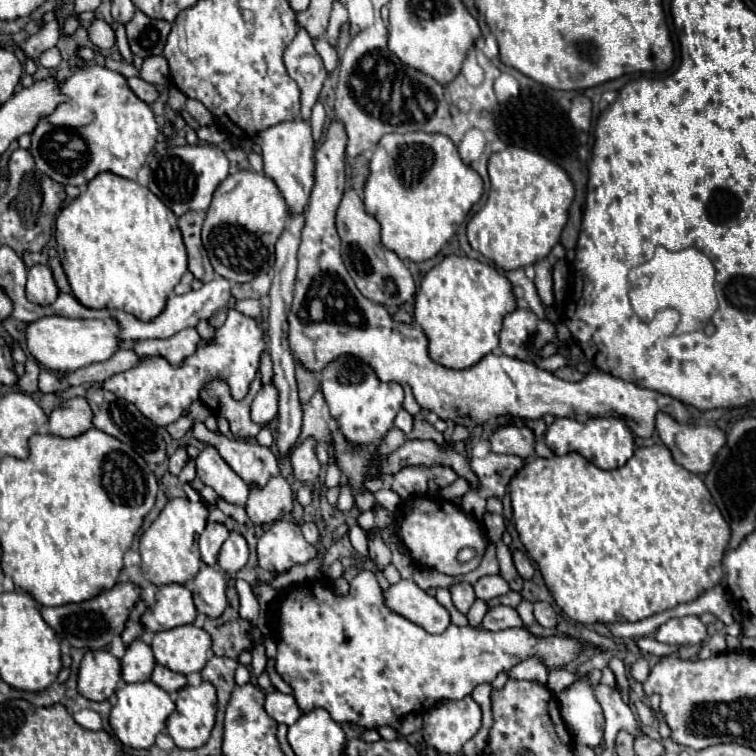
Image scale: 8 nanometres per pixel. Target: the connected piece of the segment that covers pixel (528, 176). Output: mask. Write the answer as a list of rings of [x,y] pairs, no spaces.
[[[507,146],[502,152],[494,152],[488,160],[488,172],[492,188],[488,192],[486,206],[480,212],[476,212],[468,222],[470,246],[502,270],[524,268],[546,258],[560,240],[560,232],[568,220],[568,208],[574,200],[574,186],[568,174],[548,158],[519,146]]]

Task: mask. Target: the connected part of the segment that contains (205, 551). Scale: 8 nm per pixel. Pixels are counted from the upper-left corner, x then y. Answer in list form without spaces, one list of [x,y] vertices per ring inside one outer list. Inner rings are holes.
[[[208,522],[204,532],[198,538],[198,546],[200,546],[200,554],[202,554],[202,562],[208,566],[216,566],[216,556],[224,544],[224,540],[228,538],[228,530],[224,524],[212,524]]]

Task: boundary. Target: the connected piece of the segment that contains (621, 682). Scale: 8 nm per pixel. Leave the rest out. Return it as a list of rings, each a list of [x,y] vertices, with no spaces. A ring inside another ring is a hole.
[[[614,657],[610,660],[608,664],[609,668],[613,671],[618,686],[620,686],[620,689],[624,692],[629,692],[629,682],[627,678],[627,668],[625,664],[622,662],[622,660]]]

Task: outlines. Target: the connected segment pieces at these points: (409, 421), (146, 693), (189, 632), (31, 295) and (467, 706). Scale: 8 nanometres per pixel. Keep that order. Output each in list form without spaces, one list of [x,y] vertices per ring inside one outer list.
[[[400,410],[398,416],[396,416],[396,420],[394,420],[394,424],[396,424],[396,428],[400,428],[404,434],[410,434],[412,428],[414,428],[414,418],[412,418],[406,410]]]
[[[134,682],[134,684],[122,684],[116,690],[116,704],[110,712],[110,726],[118,740],[124,746],[130,748],[150,748],[154,744],[156,734],[164,728],[166,718],[172,714],[174,702],[168,692],[158,688],[154,682]]]
[[[192,624],[154,634],[152,652],[158,664],[178,674],[200,672],[210,654],[210,634]]]
[[[32,266],[28,270],[28,282],[26,282],[26,298],[32,304],[38,306],[50,306],[58,298],[58,286],[52,278],[52,272],[48,266]]]
[[[466,696],[460,702],[442,702],[424,714],[424,740],[438,752],[456,754],[480,730],[480,720],[482,712],[472,696]]]

